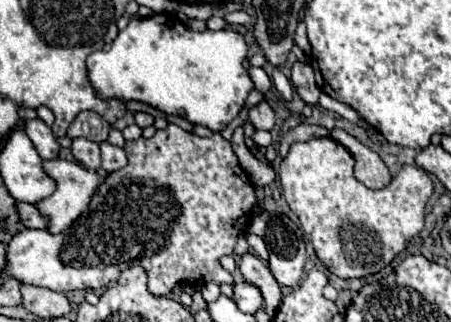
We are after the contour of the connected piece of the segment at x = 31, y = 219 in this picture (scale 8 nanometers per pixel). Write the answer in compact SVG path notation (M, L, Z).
M17 203L19 207L19 219L23 219L23 227L27 229L45 229L47 221L39 215L35 205L29 203Z

